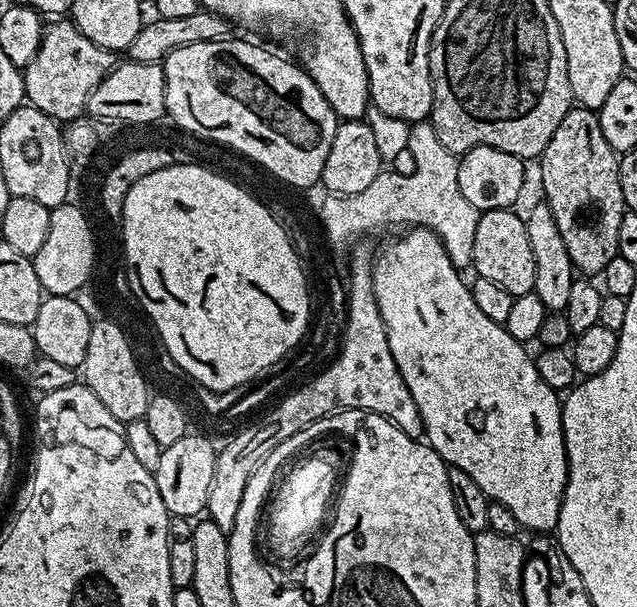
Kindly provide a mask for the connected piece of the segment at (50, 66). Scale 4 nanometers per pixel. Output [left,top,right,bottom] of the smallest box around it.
[22,19,115,122]

